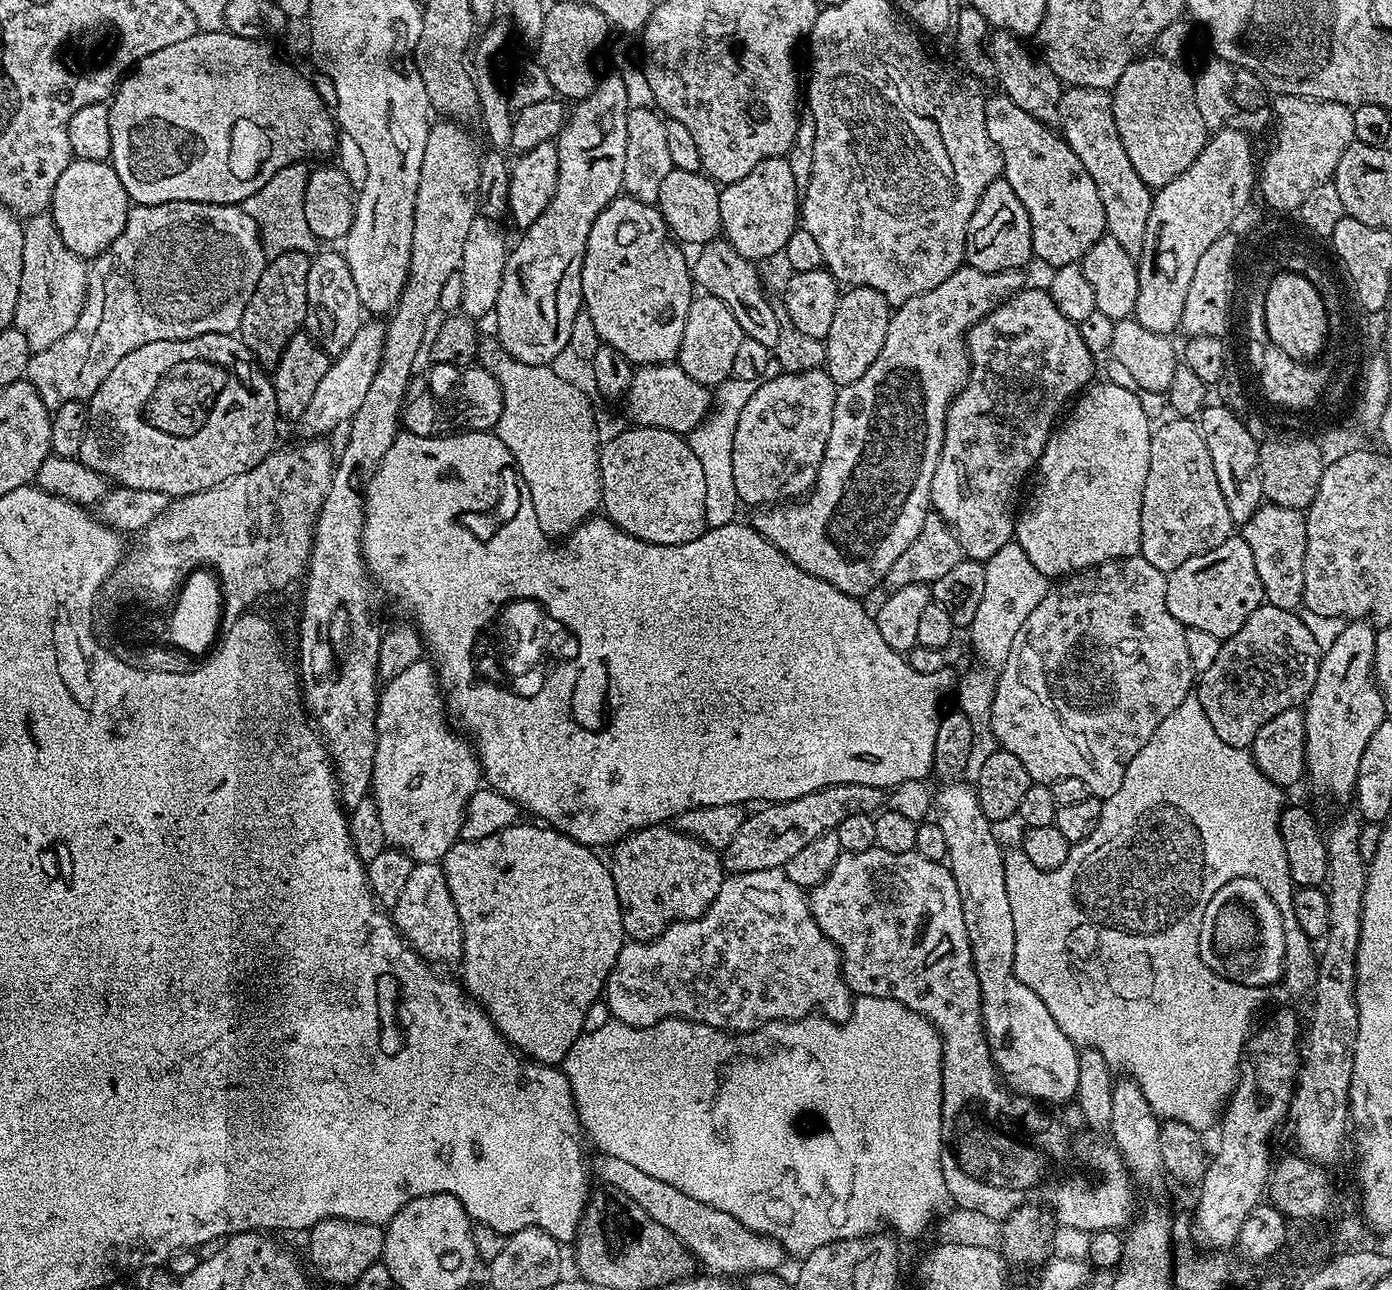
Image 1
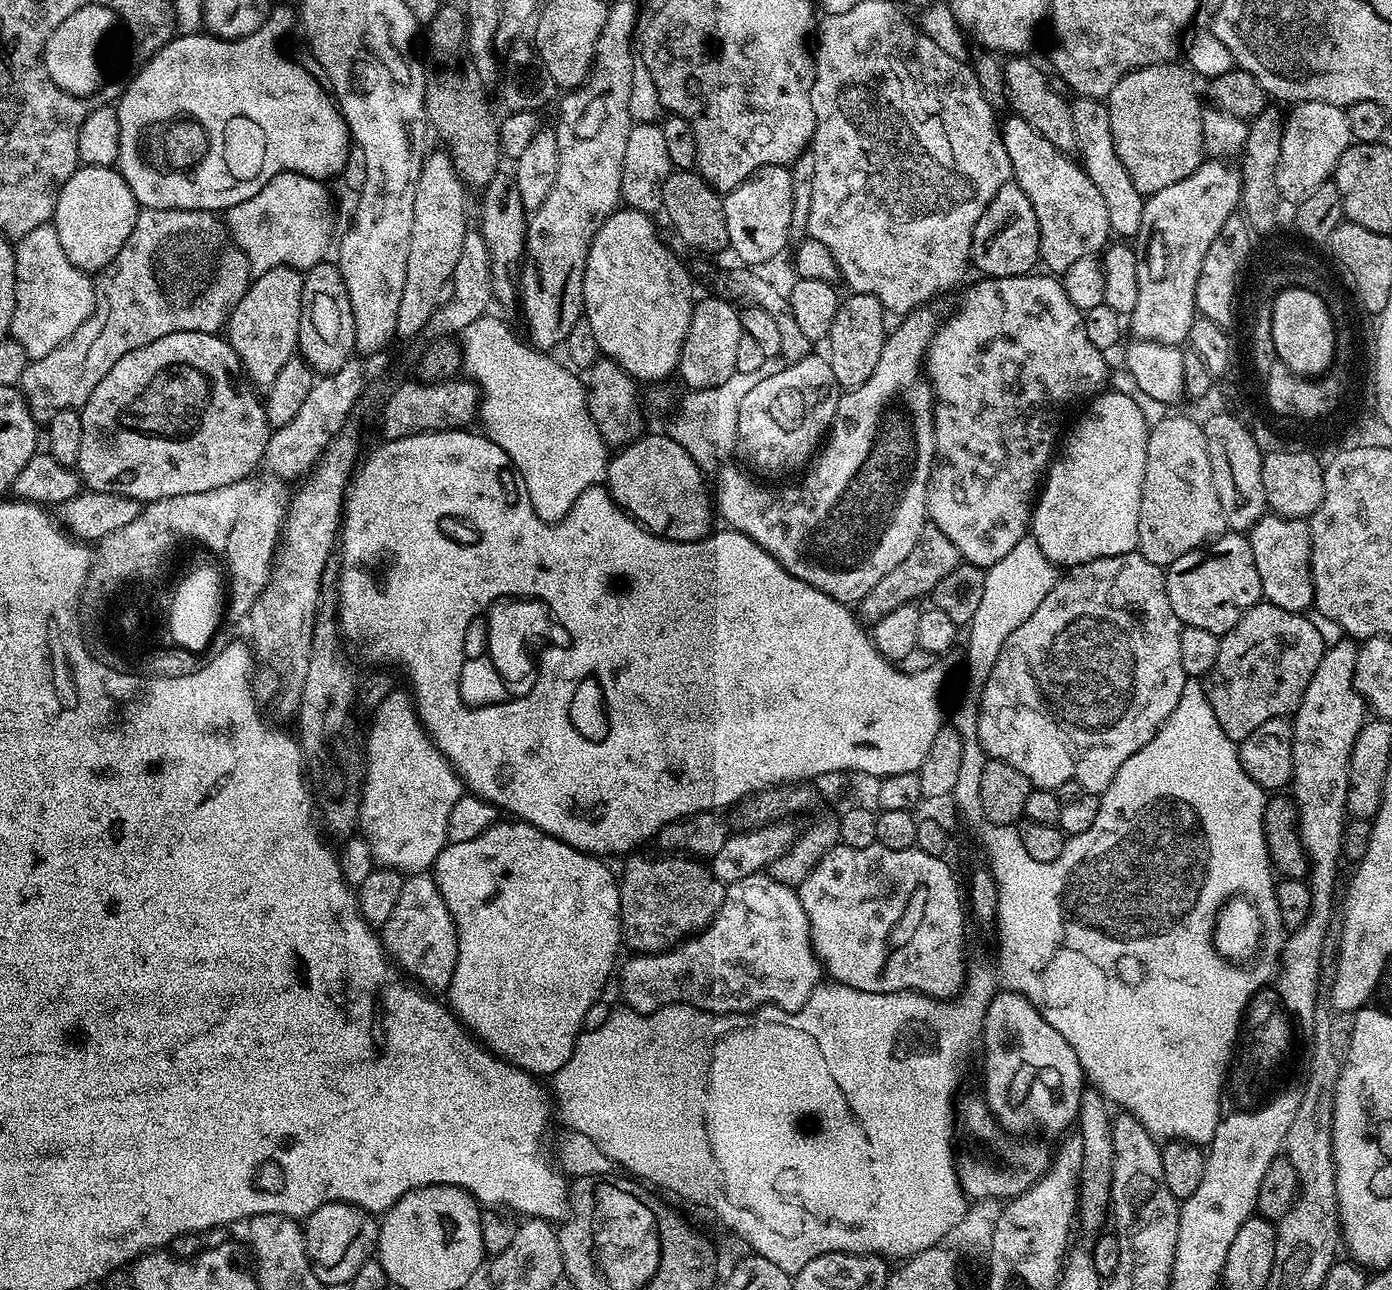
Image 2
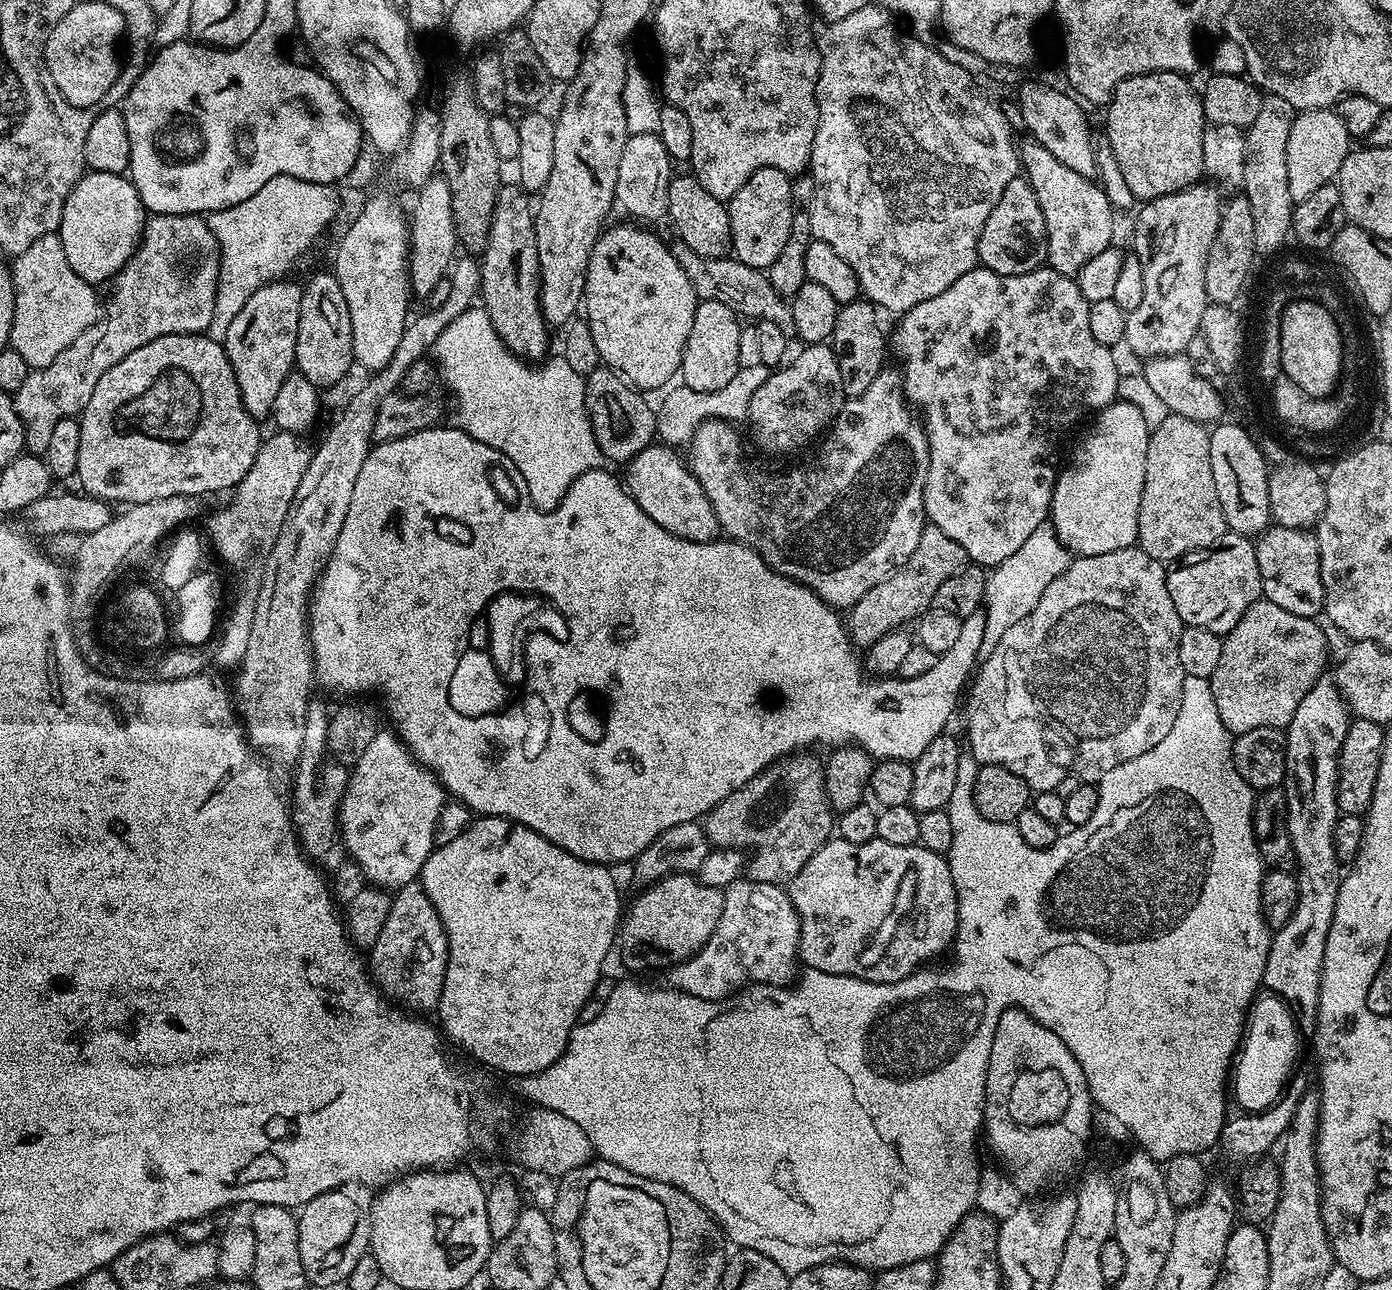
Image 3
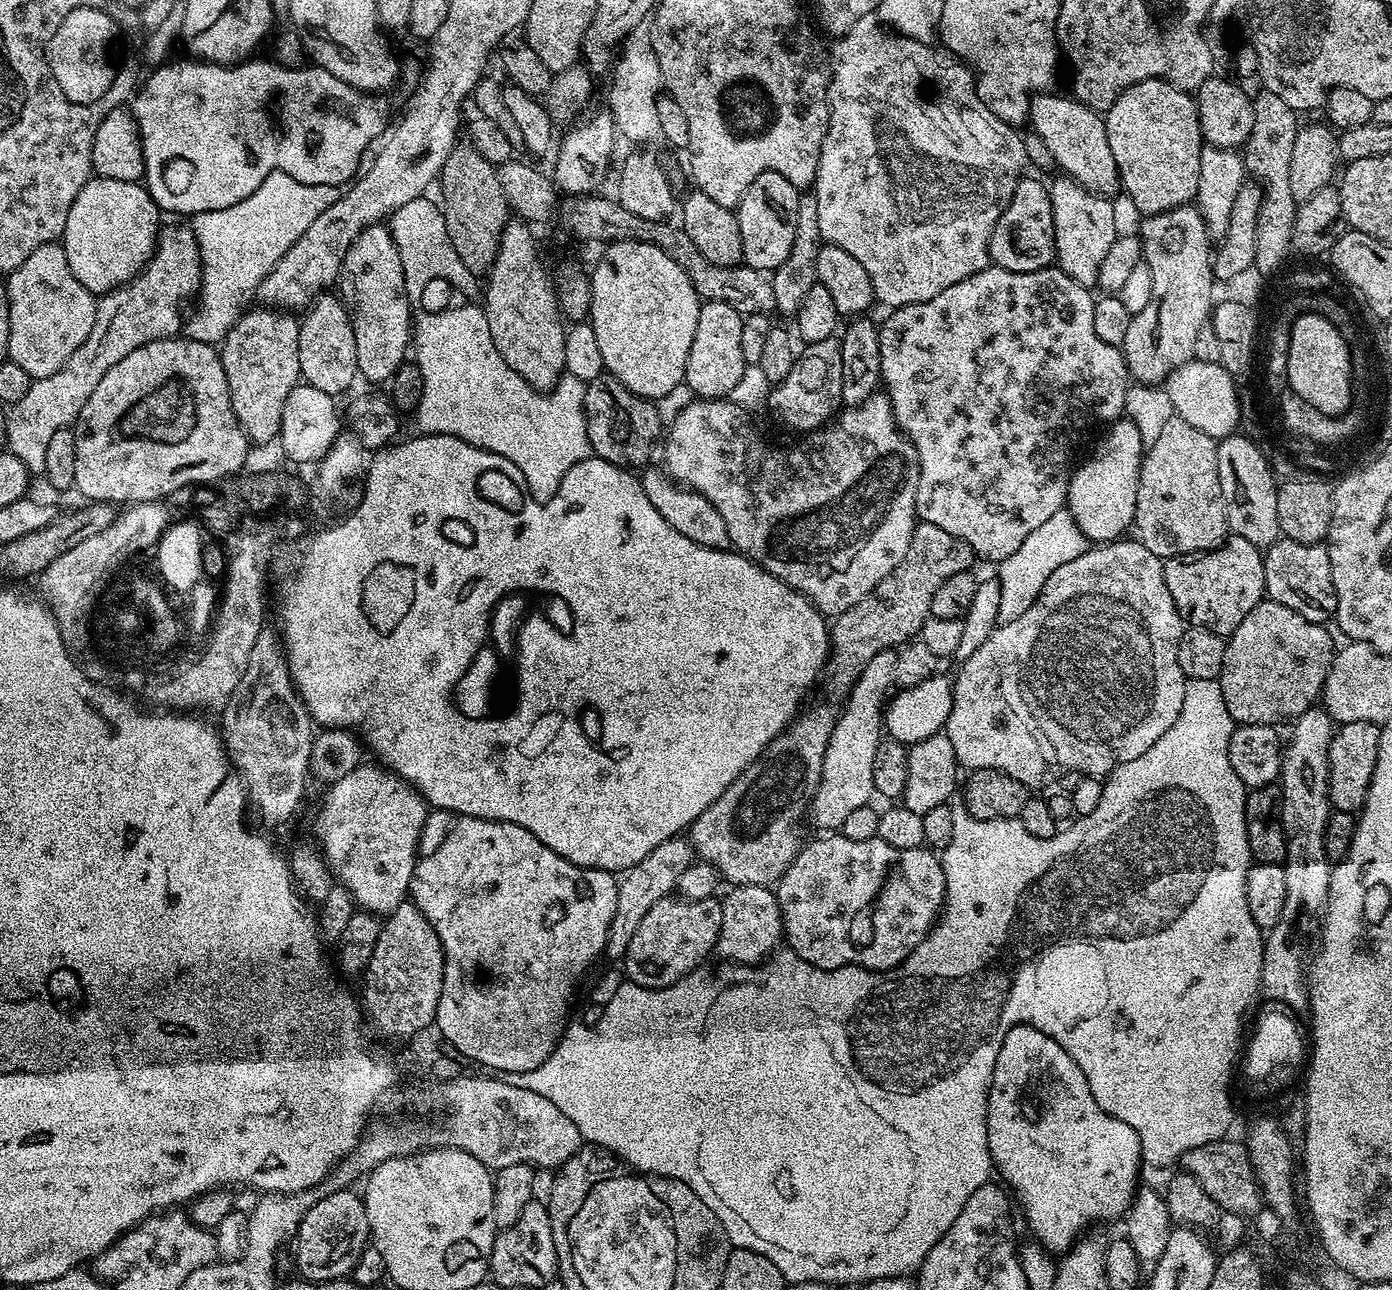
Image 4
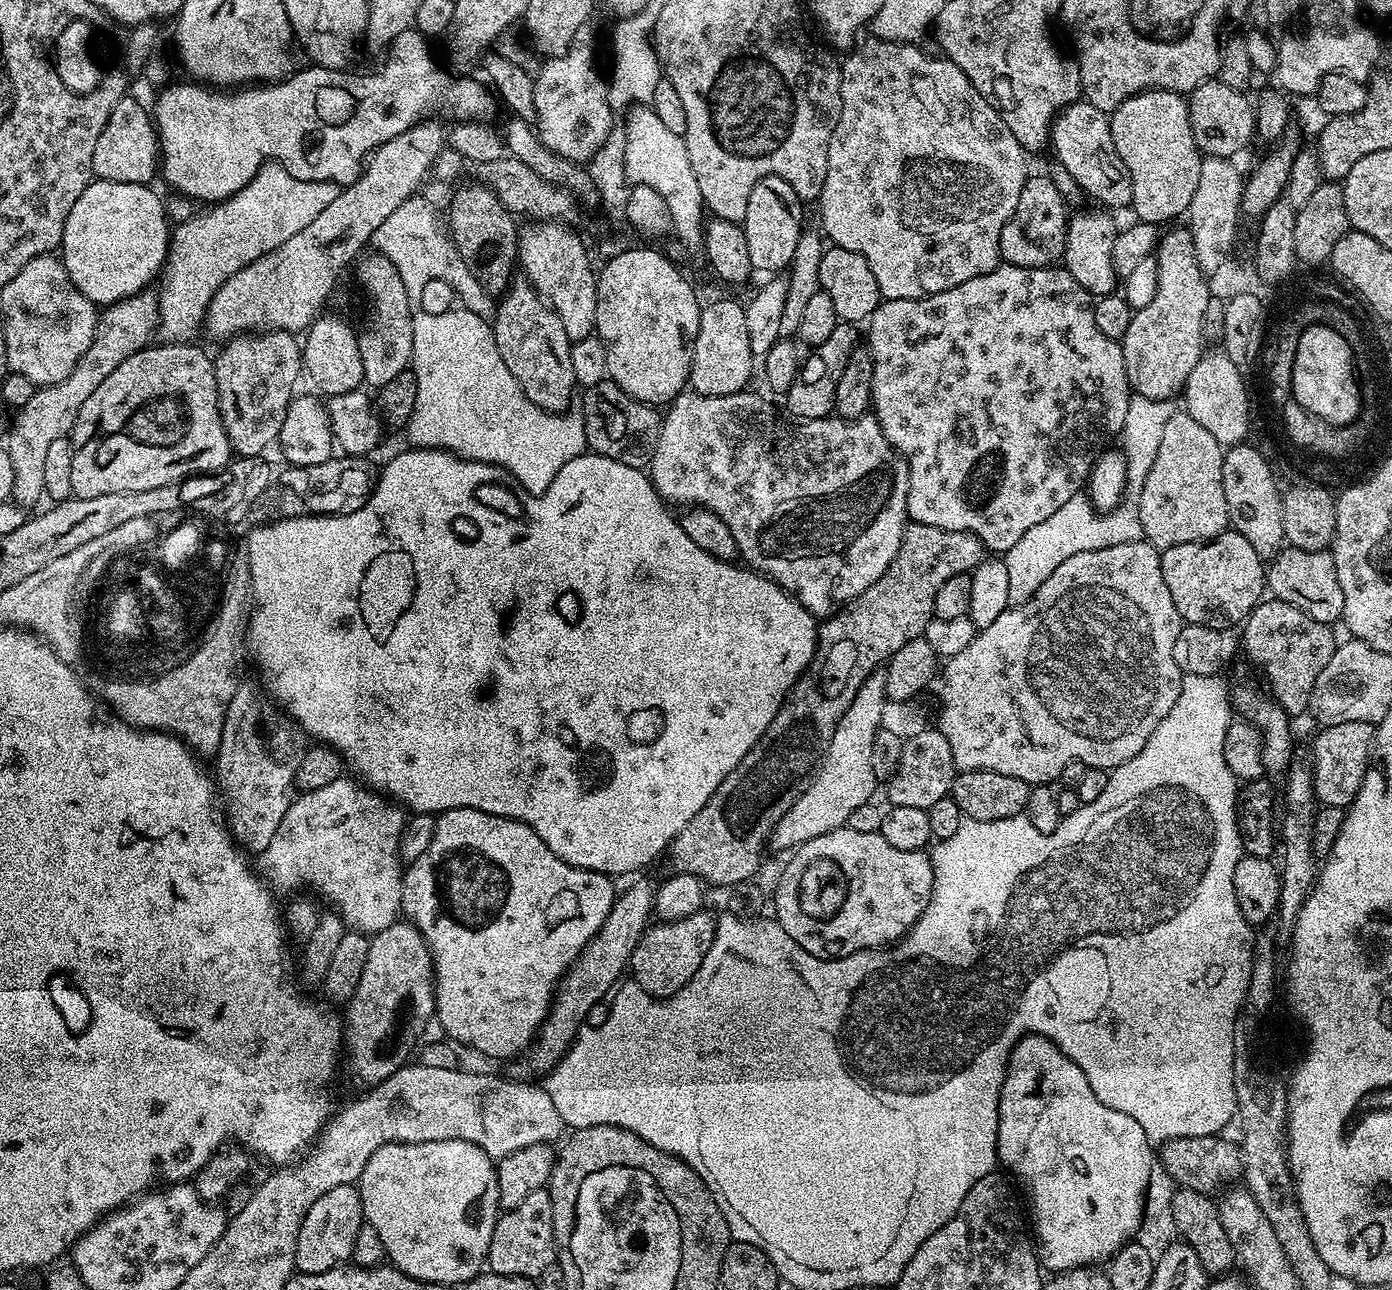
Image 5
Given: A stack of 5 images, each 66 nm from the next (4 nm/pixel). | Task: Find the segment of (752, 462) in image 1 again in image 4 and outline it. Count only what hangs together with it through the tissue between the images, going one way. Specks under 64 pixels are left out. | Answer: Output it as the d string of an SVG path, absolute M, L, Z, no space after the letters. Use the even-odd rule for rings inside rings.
M833 338L807 345L797 355L794 370L790 370L782 383L771 389L766 404L768 408L772 407L773 414L786 427L793 428L796 434L807 434L833 419L834 413L841 407L841 390L842 350L839 339Z

